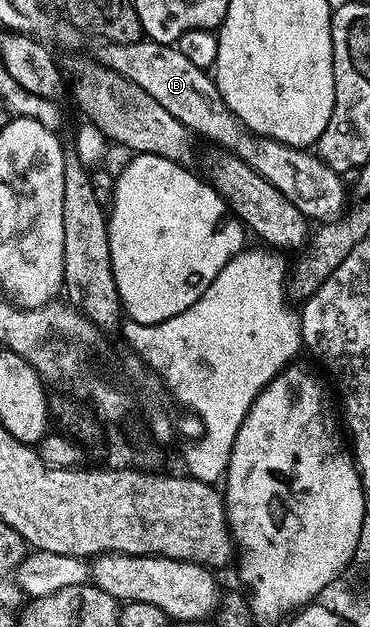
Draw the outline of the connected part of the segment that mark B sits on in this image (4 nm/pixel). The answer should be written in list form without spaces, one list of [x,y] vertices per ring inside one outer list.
[[[94,40],[90,50],[93,61],[101,63],[108,70],[116,71],[121,78],[144,88],[156,104],[161,104],[180,124],[184,124],[195,135],[200,134],[212,142],[216,142],[223,151],[232,153],[244,160],[268,184],[280,188],[302,215],[308,220],[315,218],[315,223],[329,222],[338,217],[348,206],[348,186],[343,182],[339,171],[328,168],[317,153],[300,146],[289,146],[271,138],[261,138],[239,120],[224,104],[224,96],[216,88],[213,77],[207,71],[196,68],[189,62],[177,45],[164,42],[139,40],[137,42],[108,42]]]

